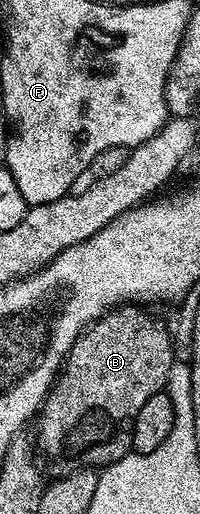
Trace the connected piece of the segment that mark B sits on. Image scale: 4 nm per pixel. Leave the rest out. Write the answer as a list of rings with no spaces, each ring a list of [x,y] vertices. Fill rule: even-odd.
[[[126,304],[110,310],[98,322],[90,324],[69,349],[36,419],[36,449],[42,459],[45,457],[57,469],[58,475],[70,470],[108,468],[111,463],[122,461],[133,450],[132,429],[143,404],[168,387],[169,373],[175,361],[173,338],[168,328],[145,310],[148,309],[141,304]]]

